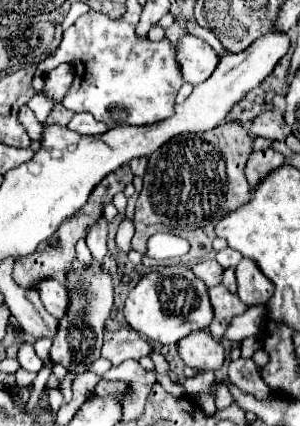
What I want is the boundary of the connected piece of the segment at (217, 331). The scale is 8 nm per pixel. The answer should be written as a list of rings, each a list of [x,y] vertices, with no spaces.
[[[215,285],[209,289],[209,297],[211,297],[211,305],[215,311],[215,317],[209,325],[209,331],[215,339],[223,337],[227,325],[231,323],[233,317],[241,315],[247,311],[247,307],[239,301],[239,297],[235,293],[231,293],[225,285]]]

